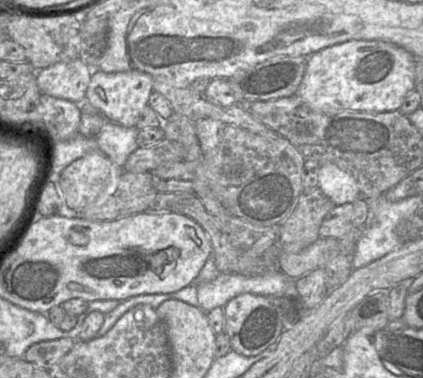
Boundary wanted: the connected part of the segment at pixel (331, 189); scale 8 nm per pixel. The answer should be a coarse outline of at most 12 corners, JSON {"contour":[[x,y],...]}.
{"contour":[[320,165],[318,188],[335,204],[361,198],[355,178]]}

